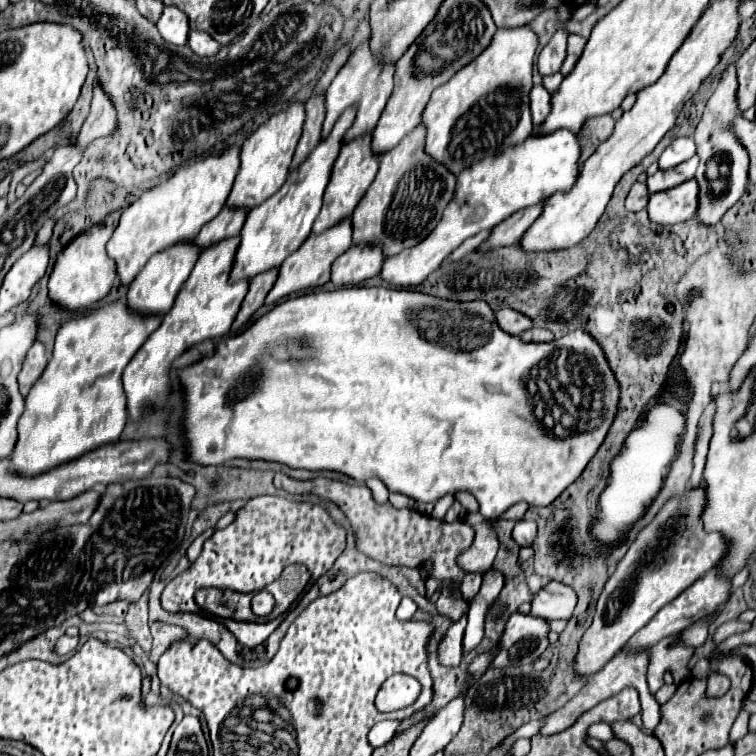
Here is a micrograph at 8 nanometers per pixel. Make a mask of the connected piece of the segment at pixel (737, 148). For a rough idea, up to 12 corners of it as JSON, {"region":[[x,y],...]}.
{"region":[[735,64],[693,136],[701,160],[695,218],[715,226],[741,198],[749,156],[727,124],[739,116]]}

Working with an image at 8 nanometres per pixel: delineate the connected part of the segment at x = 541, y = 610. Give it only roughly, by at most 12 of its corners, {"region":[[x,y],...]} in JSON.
{"region":[[549,582],[533,598],[531,614],[569,620],[575,590]]}

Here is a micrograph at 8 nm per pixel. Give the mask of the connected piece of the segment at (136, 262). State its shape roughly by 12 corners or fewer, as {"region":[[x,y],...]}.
{"region":[[239,146],[177,168],[107,242],[121,282],[225,206]]}

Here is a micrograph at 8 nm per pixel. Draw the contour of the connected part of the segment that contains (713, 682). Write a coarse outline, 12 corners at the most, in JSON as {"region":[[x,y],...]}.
{"region":[[719,674],[707,676],[707,698],[725,696],[729,678]]}

